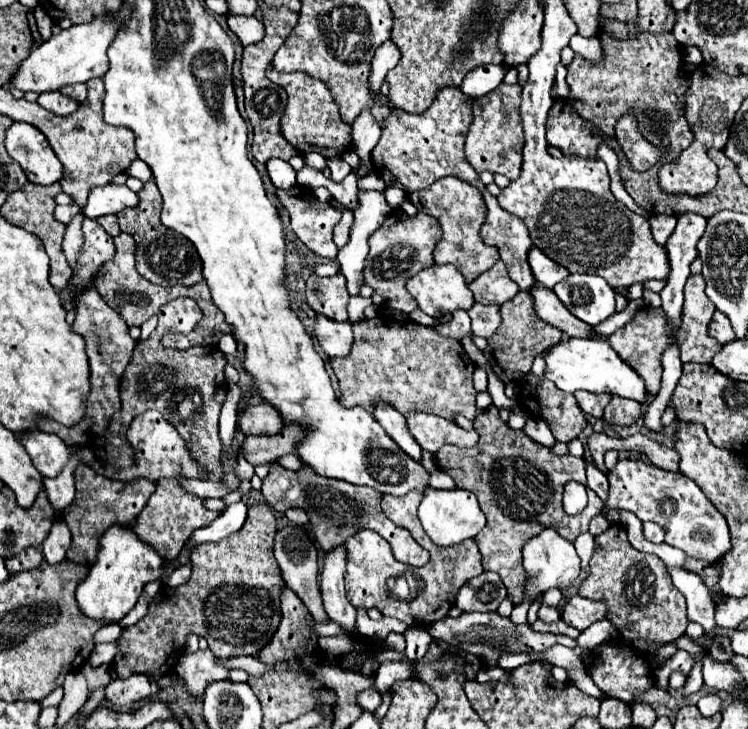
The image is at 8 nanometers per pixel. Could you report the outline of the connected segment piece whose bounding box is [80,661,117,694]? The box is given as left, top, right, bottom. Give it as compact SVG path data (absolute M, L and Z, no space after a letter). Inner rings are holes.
M88 661L81 666L81 671L89 679L89 694L93 690L97 690L99 686L107 686L111 680L115 680L115 668L111 668L111 664L103 664L103 666L92 667ZM87 662L87 663L86 663Z

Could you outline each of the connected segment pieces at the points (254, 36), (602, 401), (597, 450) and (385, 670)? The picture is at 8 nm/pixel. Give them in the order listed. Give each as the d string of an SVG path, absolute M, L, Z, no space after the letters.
M229 16L227 18L227 26L239 38L239 42L243 46L255 44L255 42L259 42L265 36L263 22L253 18L253 16L249 16L249 18L247 16Z
M583 390L575 392L575 398L577 398L579 408L593 418L601 418L605 404L611 400L611 396L607 396L607 394L591 394L591 392L583 392Z
M593 432L589 436L589 452L591 452L591 458L593 458L593 464L605 472L605 464L603 464L603 456L607 450L619 450L619 438L611 438L607 434L597 434Z
M407 658L399 660L399 662L391 662L391 660L389 660L389 662L383 662L383 664L379 666L379 670L377 670L377 674L375 674L375 684L373 684L373 688L385 692L385 690L389 690L389 688L393 686L393 682L403 680L403 678L415 678L415 668L413 668L413 664L411 664Z

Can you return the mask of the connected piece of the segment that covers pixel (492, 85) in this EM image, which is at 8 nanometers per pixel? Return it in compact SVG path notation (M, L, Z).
M501 64L479 66L469 72L469 76L459 86L459 90L463 90L469 98L481 98L481 96L489 94L491 90L495 90L503 82L505 70L507 68L503 68Z

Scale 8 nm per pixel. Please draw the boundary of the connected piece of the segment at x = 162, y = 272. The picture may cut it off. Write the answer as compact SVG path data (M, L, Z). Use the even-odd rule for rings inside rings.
M147 182L139 190L139 206L137 208L127 208L117 214L119 226L123 232L131 234L137 244L137 272L149 280L151 284L159 286L193 286L199 280L203 280L201 274L201 260L199 254L195 252L195 246L179 232L169 230L161 224L159 220L161 214L161 194L155 182Z

